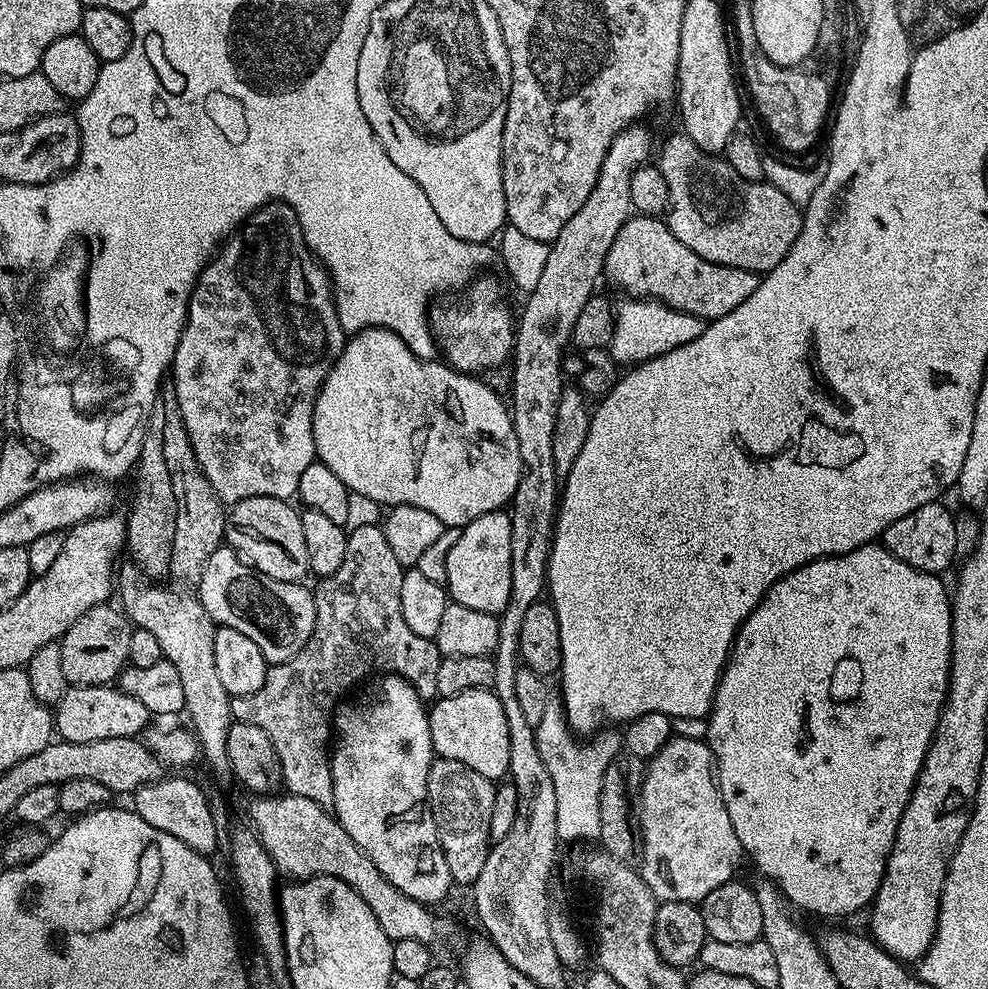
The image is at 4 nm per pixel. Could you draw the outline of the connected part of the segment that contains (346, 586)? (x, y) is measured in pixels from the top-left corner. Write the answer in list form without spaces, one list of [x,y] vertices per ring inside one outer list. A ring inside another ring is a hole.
[[[379,523],[360,524],[356,529],[351,529],[342,566],[338,566],[334,574],[323,577],[317,583],[320,585],[315,585],[316,621],[306,646],[302,646],[294,658],[271,665],[262,686],[254,690],[254,694],[231,697],[233,717],[241,724],[258,726],[270,738],[278,761],[278,772],[280,768],[284,784],[288,787],[285,789],[291,795],[310,798],[310,802],[318,802],[318,806],[331,809],[334,786],[329,741],[334,736],[334,713],[347,697],[344,695],[355,684],[362,683],[367,676],[391,674],[410,681],[421,698],[436,696],[438,666],[442,657],[435,640],[414,634],[414,630],[406,626],[406,618],[402,618],[402,578],[405,571],[405,565],[400,564],[390,552],[390,542],[386,542],[386,534]]]

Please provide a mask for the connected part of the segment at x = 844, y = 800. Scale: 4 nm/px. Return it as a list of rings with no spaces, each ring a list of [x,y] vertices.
[[[879,543],[863,544],[862,547],[850,550],[844,556],[824,556],[821,560],[811,560],[809,564],[795,568],[793,572],[786,574],[778,582],[774,582],[774,586],[770,586],[768,593],[760,599],[758,607],[745,618],[743,626],[738,630],[736,640],[732,643],[732,653],[728,655],[728,665],[720,674],[720,685],[717,686],[716,696],[712,699],[712,711],[706,717],[706,725],[708,724],[706,743],[712,751],[716,784],[720,787],[722,802],[730,814],[734,834],[738,834],[738,842],[746,853],[747,859],[749,856],[756,863],[761,877],[771,880],[779,888],[781,894],[788,899],[789,905],[795,906],[797,909],[800,907],[804,912],[813,912],[816,916],[852,916],[855,912],[862,911],[863,908],[865,911],[876,898],[878,886],[881,884],[888,865],[888,855],[894,846],[894,838],[897,836],[900,816],[910,802],[912,787],[915,786],[916,779],[920,776],[924,759],[930,750],[932,737],[940,721],[940,715],[944,712],[944,702],[948,699],[948,683],[952,677],[952,602],[949,585],[947,588],[940,580],[943,579],[937,573],[914,570],[914,566],[906,566],[906,562],[902,562],[902,558],[894,558],[894,554],[890,554]]]

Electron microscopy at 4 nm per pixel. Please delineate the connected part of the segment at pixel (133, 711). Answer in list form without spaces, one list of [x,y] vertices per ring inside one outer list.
[[[106,684],[69,687],[67,694],[54,706],[55,735],[66,742],[102,742],[102,738],[136,738],[149,727],[148,720],[150,721],[150,714],[146,706],[138,702],[138,698],[130,698],[130,694],[123,692],[120,687]]]

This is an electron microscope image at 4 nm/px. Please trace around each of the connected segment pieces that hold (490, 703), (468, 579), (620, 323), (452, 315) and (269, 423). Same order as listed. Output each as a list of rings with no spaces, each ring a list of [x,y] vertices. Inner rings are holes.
[[[475,688],[437,699],[435,703],[431,705],[428,714],[433,753],[441,760],[462,762],[470,766],[470,770],[493,782],[507,777],[510,734],[506,730],[506,714],[502,710],[502,702],[496,697],[495,691]]]
[[[501,510],[482,514],[460,529],[458,542],[454,542],[454,550],[450,550],[450,558],[446,558],[446,591],[451,603],[470,606],[472,610],[482,610],[495,617],[499,617],[500,613],[506,610],[506,602],[510,602],[511,525],[511,515]]]
[[[630,298],[617,307],[615,330],[608,350],[618,362],[631,363],[632,354],[642,354],[643,359],[652,359],[670,349],[693,341],[704,332],[706,324],[700,317],[674,311],[660,301]]]
[[[477,275],[459,294],[441,299],[439,302],[433,303],[430,308],[430,323],[439,351],[442,356],[444,352],[443,359],[458,372],[484,374],[480,372],[488,372],[491,368],[498,367],[499,364],[507,365],[516,343],[518,324],[514,319],[514,312],[508,309],[508,304],[504,301],[504,290],[498,281],[484,275]]]
[[[273,202],[267,204],[264,208],[259,208],[257,212],[253,212],[223,244],[220,245],[215,256],[208,261],[208,264],[202,271],[200,277],[196,280],[196,285],[192,291],[192,297],[188,303],[188,317],[184,323],[182,330],[182,338],[176,347],[176,353],[172,359],[170,369],[170,381],[177,390],[178,406],[181,410],[182,422],[185,423],[186,434],[189,435],[189,440],[193,444],[194,454],[197,456],[198,465],[204,471],[206,478],[212,484],[213,490],[216,492],[218,500],[224,506],[231,506],[246,498],[254,498],[255,496],[269,496],[270,498],[282,499],[291,501],[298,493],[298,482],[302,480],[302,473],[306,471],[306,466],[310,466],[316,460],[316,447],[314,446],[314,430],[312,429],[312,407],[316,401],[316,396],[320,392],[320,387],[324,385],[324,379],[329,370],[332,369],[332,363],[340,357],[340,351],[344,349],[346,343],[346,333],[338,320],[336,313],[336,296],[332,293],[332,277],[327,268],[313,256],[312,251],[304,245],[304,237],[302,236],[302,226],[298,226],[298,218],[294,214],[294,210],[290,205],[283,202]]]

